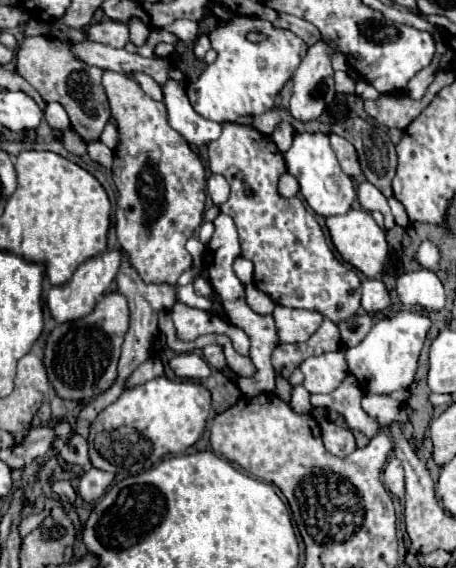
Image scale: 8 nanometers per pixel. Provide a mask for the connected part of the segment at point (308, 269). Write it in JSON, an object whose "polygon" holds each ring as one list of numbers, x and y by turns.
{"polygon":[[225,123,221,137,209,143,207,149,209,149,209,169,213,173,221,173,231,185,229,199,221,205,221,213,233,217,239,229,239,239,241,239,241,249,243,249,241,255,245,259,251,259,255,265,257,289,267,293,277,305,317,311,323,317,329,317,333,323,351,319,359,309,361,279,349,265,345,267,345,263,341,263,335,257,335,253,329,249,327,239,315,215,305,209,303,201,299,197,283,199,277,193,277,179,285,173,285,161,283,161,281,151,277,151,277,145,267,135,259,133,253,127]]}

